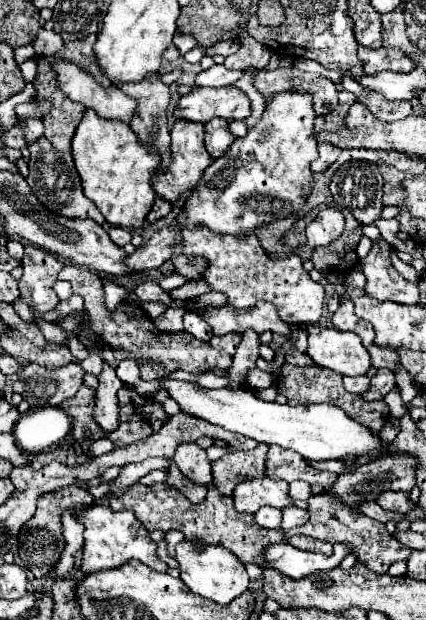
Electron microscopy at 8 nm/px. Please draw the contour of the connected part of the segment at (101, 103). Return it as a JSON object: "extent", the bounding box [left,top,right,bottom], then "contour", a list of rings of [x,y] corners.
{"extent":[58,64,138,124],"contour":[[[58,64],[58,84],[62,92],[80,102],[84,108],[92,108],[100,118],[120,120],[130,124],[138,102],[126,96],[120,88],[104,88],[90,74],[78,72],[74,64]]]}

